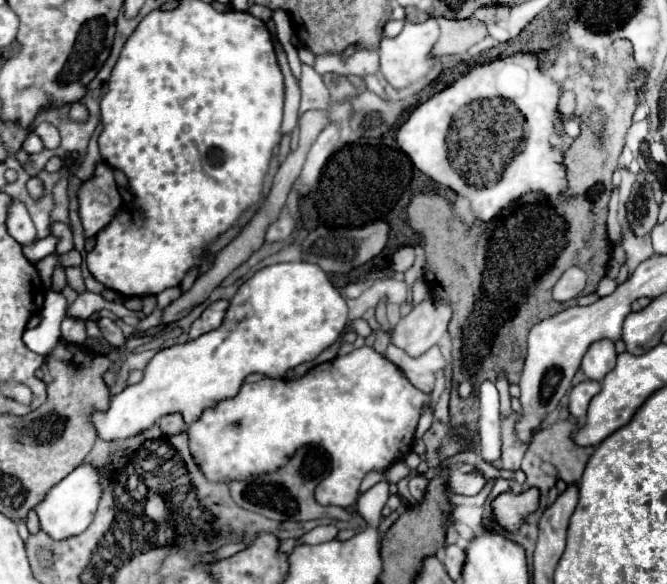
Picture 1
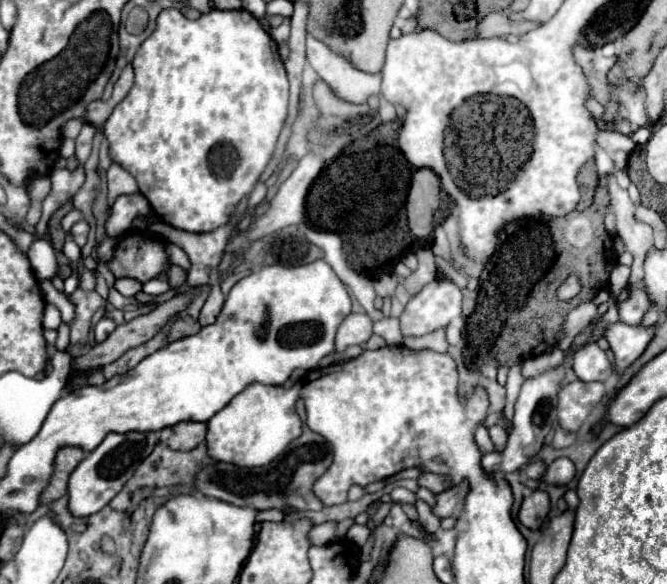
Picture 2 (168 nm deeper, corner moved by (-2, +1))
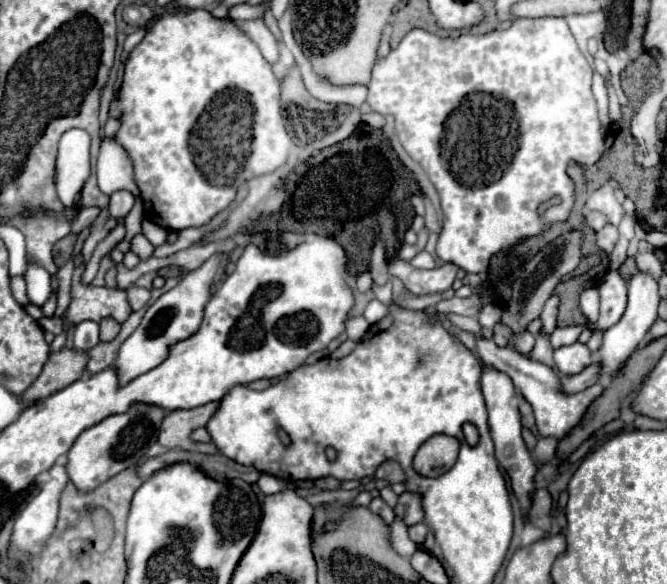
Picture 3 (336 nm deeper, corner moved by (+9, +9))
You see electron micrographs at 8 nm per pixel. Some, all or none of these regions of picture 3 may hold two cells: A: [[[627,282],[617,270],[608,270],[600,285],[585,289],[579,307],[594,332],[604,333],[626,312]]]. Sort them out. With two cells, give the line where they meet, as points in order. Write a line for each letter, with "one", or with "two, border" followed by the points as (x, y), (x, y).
A: two, border (597, 287), (598, 315), (591, 326)

